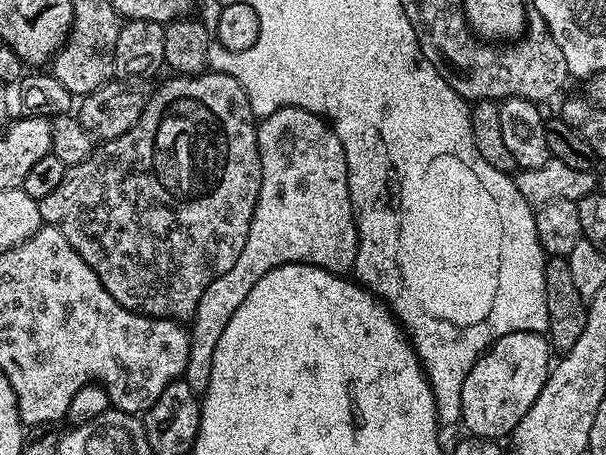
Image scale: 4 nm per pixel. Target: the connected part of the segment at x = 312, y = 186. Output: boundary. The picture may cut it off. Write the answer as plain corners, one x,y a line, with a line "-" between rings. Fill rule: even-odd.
278,108
274,114
263,117
259,121
260,128
255,129
260,147
262,162
262,182
256,209
250,222
250,234
246,234
246,246
242,246
242,254
238,254
238,262
226,270
198,298
198,306
194,310
190,327
187,329
190,354
186,362
183,379
197,394
202,394
210,386
210,370
214,358
214,346
218,346
218,338
222,338
222,330
230,322
234,310
242,306
242,298
254,290
254,285
270,270
287,264
313,264
327,272
348,274
355,269
358,254
358,230
356,215
350,202
350,186
348,185
348,163
340,139
332,132
331,127
321,117
307,112
304,108

